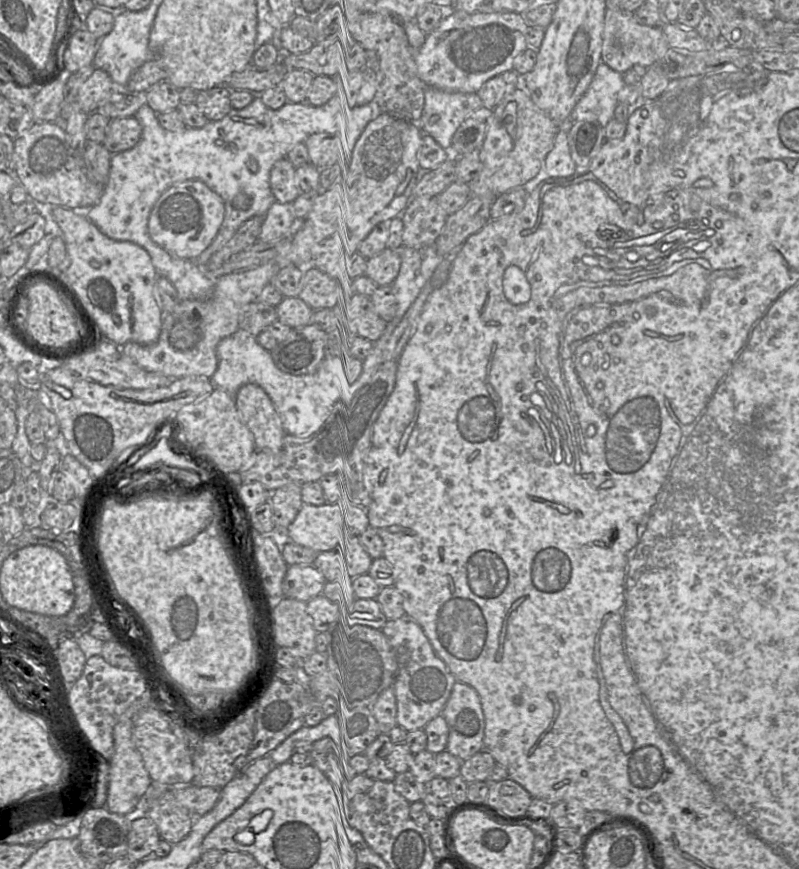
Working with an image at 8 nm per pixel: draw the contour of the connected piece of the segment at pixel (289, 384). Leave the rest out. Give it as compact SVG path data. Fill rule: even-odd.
M242 329L222 339L217 345L216 354L218 368L210 378L213 385L233 394L246 384L261 387L271 399L285 433L297 437L307 437L316 432L334 406L351 401L382 364L381 350L378 344L373 344L371 353L362 361L361 375L353 382L348 381L343 363L336 356L325 357L312 374L293 375L281 371L273 362L270 351L264 349L255 336Z

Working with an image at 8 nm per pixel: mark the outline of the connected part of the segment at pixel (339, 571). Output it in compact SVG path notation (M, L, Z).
M335 549L320 552L313 565L324 575L326 581L335 582L340 585L343 591L343 597L347 601L348 615L349 607L357 598L352 585L353 578L348 573L348 567L343 555Z

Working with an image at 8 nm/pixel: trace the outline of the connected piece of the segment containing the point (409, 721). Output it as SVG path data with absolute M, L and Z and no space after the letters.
M408 617L388 620L381 631L387 637L398 662L398 671L392 683L397 706L397 726L406 731L423 729L441 714L456 679L414 620Z

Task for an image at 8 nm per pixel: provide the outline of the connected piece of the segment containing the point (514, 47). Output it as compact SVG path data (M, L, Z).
M455 11L442 20L438 27L427 35L423 45L415 50L416 74L423 83L431 88L451 92L477 93L489 79L513 70L514 59L528 48L527 34L530 28L531 26L520 13Z

